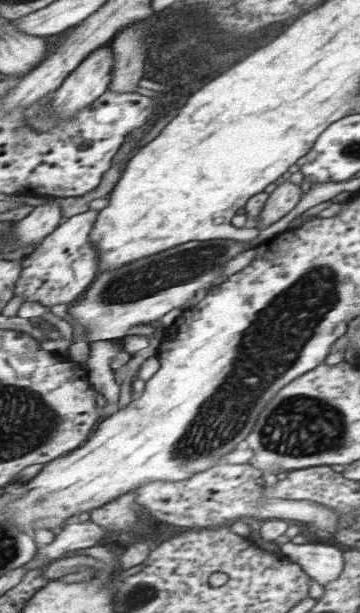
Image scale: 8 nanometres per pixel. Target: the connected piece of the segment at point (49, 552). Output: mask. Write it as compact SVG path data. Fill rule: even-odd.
M93 522L85 524L69 524L49 546L39 548L37 560L56 560L65 552L71 552L71 548L91 548L99 544L99 540L107 534L103 526L97 526Z

